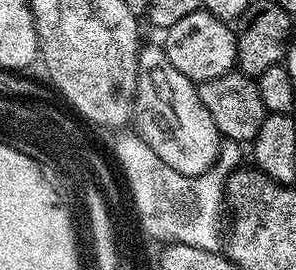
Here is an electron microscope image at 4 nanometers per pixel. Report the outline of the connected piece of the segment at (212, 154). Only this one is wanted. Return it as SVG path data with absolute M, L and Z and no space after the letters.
M162 46L140 50L133 127L145 144L178 173L201 175L218 159L221 136L209 109L201 105L198 86L173 66Z

